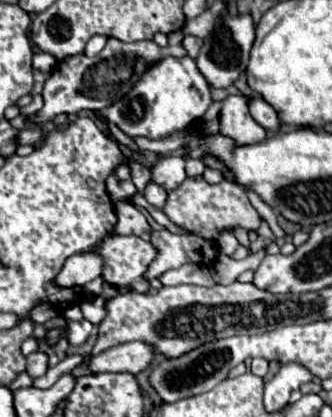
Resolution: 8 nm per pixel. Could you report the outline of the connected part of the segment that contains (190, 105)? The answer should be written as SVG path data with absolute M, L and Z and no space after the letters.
M170 57L158 63L158 67L146 71L146 75L142 75L142 79L132 87L132 93L110 105L106 109L106 119L128 137L148 137L158 141L194 125L196 119L202 119L210 103L210 87L198 71L194 59Z

